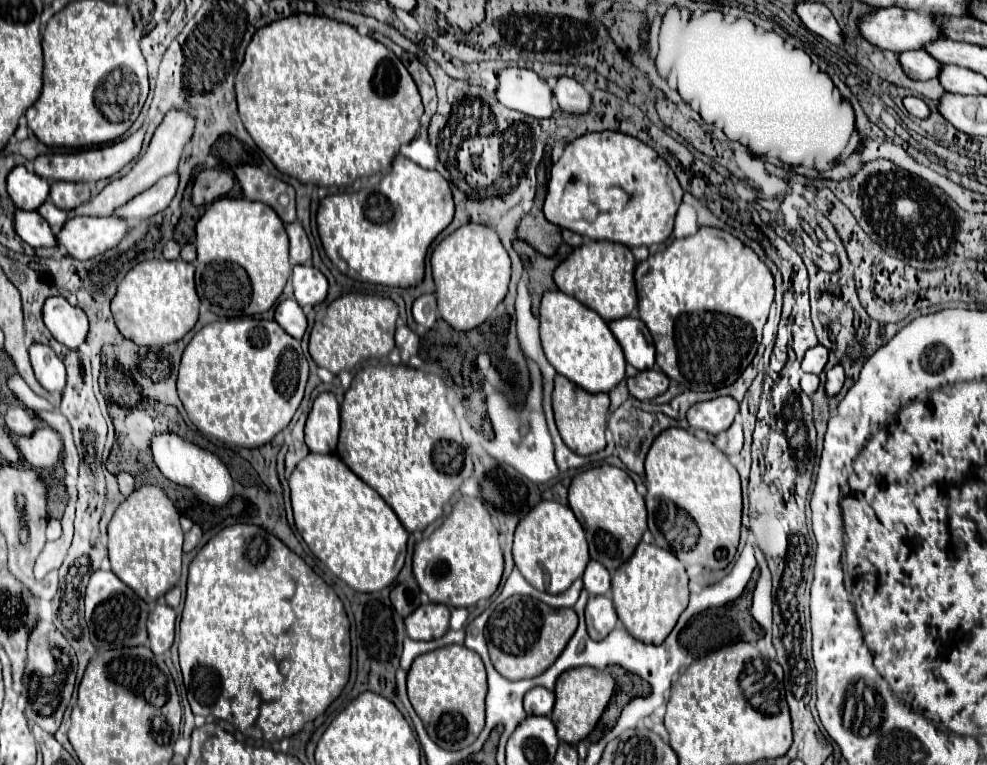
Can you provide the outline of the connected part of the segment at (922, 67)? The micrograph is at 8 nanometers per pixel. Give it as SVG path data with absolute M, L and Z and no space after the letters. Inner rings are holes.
M924 49L900 53L900 65L904 73L908 73L908 77L912 79L932 79L938 77L942 69L942 63L934 59L930 53L926 53Z

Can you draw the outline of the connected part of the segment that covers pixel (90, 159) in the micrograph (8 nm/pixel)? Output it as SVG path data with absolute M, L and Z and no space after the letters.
M140 127L130 137L122 139L122 141L116 141L112 145L104 145L104 147L96 147L96 149L86 149L86 151L80 151L80 153L38 155L34 159L36 175L40 175L40 177L44 177L48 181L80 181L80 183L92 183L92 181L108 179L108 177L116 175L124 165L128 165L134 157L138 157L138 153L142 149L144 133L146 133L146 127Z

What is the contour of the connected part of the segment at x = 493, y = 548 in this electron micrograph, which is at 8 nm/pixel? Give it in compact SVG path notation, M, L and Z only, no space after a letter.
M460 497L444 523L428 537L416 543L412 571L420 589L432 603L452 607L472 607L480 599L488 599L500 585L504 557L498 543L498 531L482 499Z

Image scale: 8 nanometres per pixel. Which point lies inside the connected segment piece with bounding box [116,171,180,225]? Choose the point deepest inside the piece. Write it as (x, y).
(157, 198)

